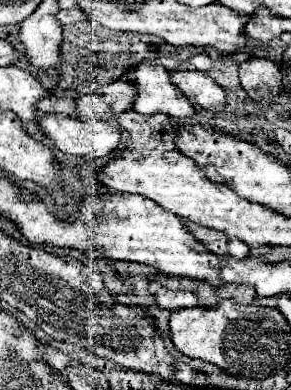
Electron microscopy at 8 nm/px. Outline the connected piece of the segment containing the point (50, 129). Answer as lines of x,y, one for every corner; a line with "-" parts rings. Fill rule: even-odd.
45,114
39,130
55,142
55,148
73,156
107,156
119,146
121,134
101,120
77,120
67,114
-
59,124
59,128
57,128

